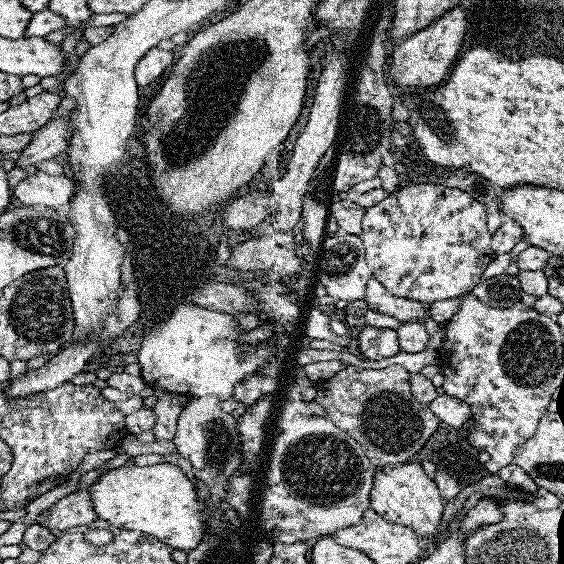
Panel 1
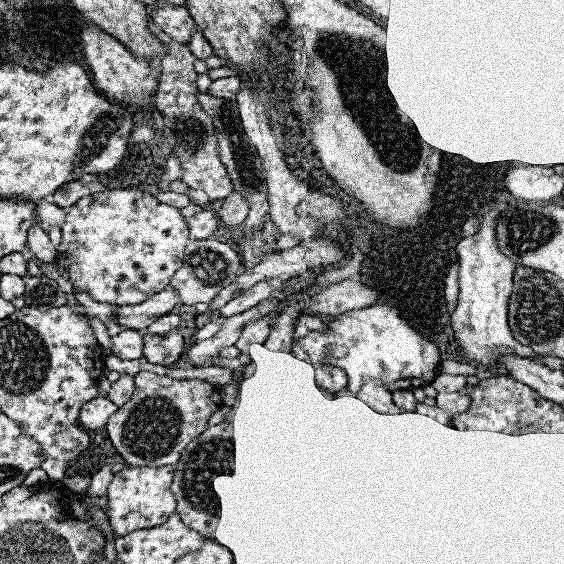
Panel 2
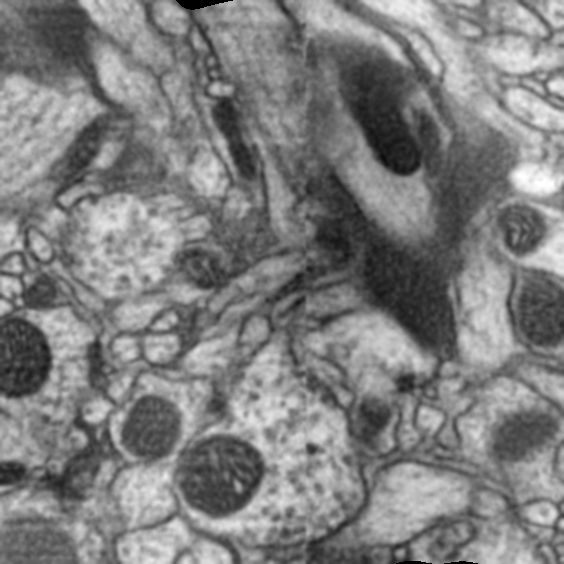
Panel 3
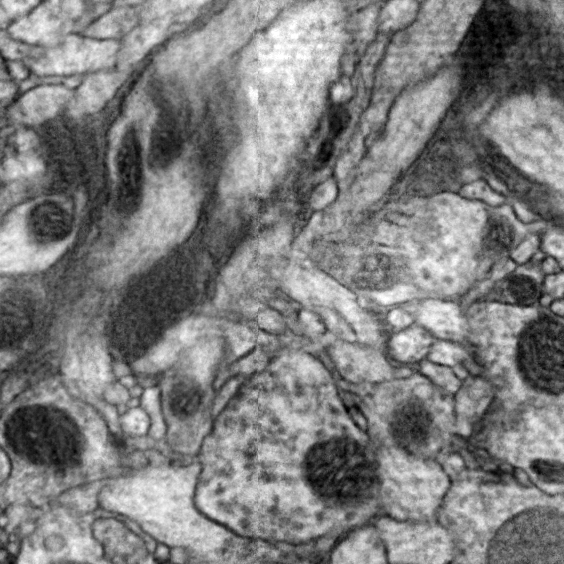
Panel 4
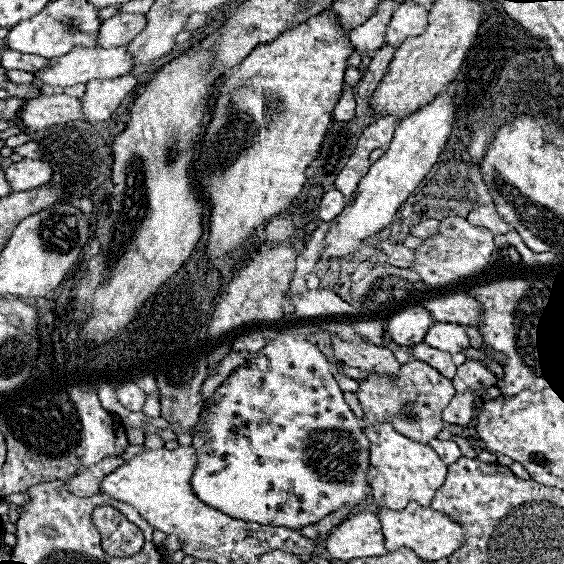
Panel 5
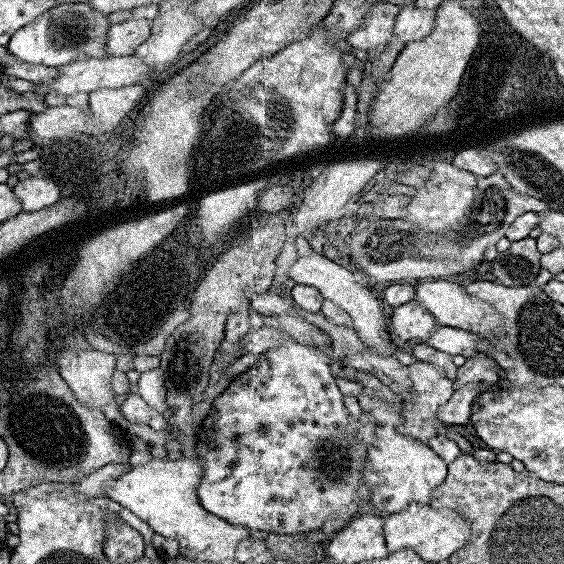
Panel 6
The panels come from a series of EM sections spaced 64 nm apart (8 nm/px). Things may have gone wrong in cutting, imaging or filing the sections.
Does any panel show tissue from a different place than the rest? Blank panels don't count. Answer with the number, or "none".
none

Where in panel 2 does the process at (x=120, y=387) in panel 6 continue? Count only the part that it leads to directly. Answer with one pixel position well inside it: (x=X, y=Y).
(x=452, y=383)

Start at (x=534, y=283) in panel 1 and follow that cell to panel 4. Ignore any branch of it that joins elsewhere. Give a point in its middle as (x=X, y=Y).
(x=557, y=285)

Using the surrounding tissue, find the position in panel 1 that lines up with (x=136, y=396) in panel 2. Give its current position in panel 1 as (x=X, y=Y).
(x=406, y=390)

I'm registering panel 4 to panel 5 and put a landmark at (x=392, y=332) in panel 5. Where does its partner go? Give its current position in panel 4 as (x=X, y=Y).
(x=397, y=350)

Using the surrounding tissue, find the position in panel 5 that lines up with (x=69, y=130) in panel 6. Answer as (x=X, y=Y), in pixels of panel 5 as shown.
(x=64, y=116)

